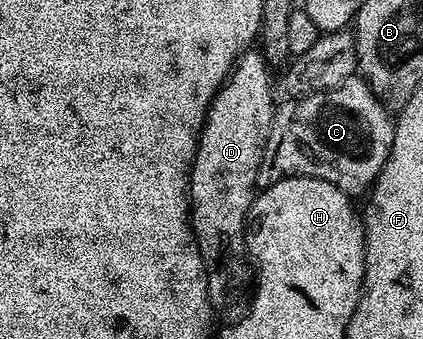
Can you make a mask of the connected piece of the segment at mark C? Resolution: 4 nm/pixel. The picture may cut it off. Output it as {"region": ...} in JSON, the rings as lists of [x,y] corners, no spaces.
{"region":[[[350,78],[329,92],[319,92],[304,97],[300,102],[289,104],[282,108],[280,105],[276,109],[273,128],[269,131],[267,146],[259,166],[258,185],[268,186],[288,176],[310,176],[323,182],[331,182],[331,186],[343,190],[351,198],[357,198],[360,192],[368,193],[391,154],[395,120],[390,109],[378,100],[364,79]]]}

